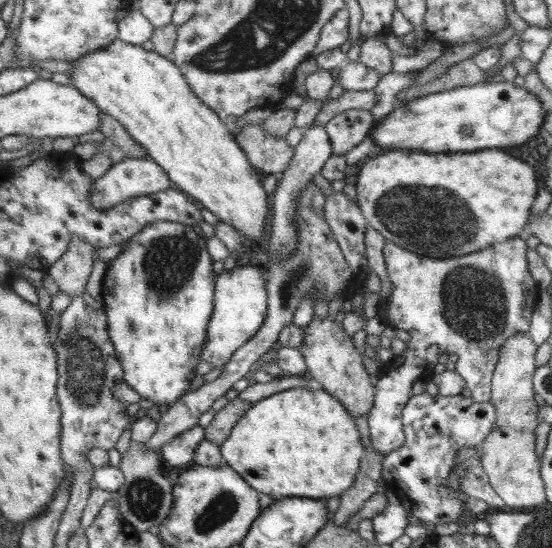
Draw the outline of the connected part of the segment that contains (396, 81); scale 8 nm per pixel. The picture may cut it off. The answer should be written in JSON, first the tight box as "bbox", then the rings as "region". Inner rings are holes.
{"bbox":[368,70,421,122],"region":[[[421,70],[408,72],[405,74],[393,71],[385,74],[379,79],[377,86],[373,89],[376,97],[376,104],[368,112],[374,122],[383,121],[391,112],[392,106],[396,102],[396,97],[413,84],[414,78],[421,74]]]}

